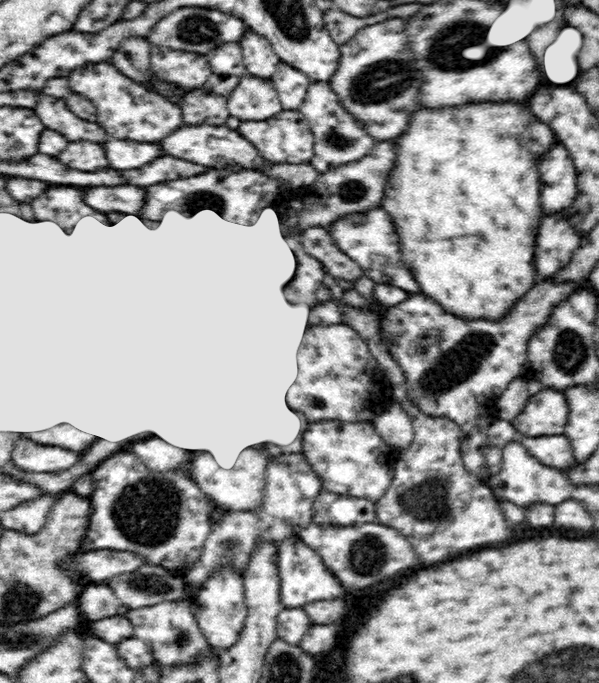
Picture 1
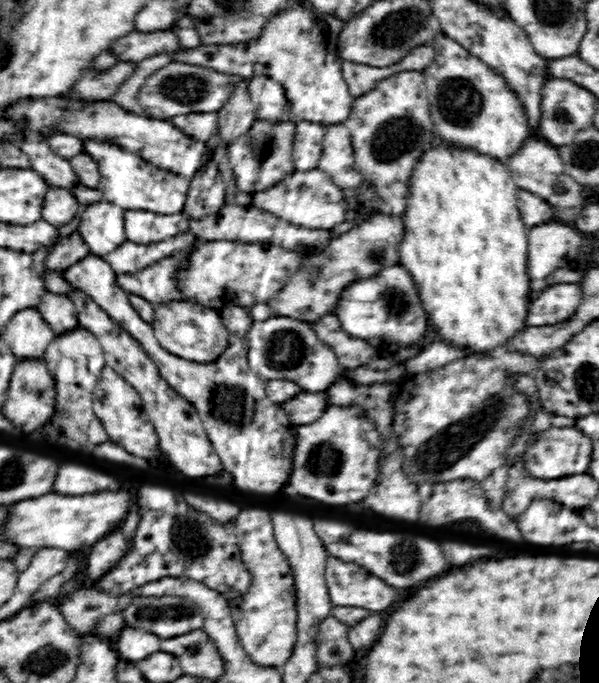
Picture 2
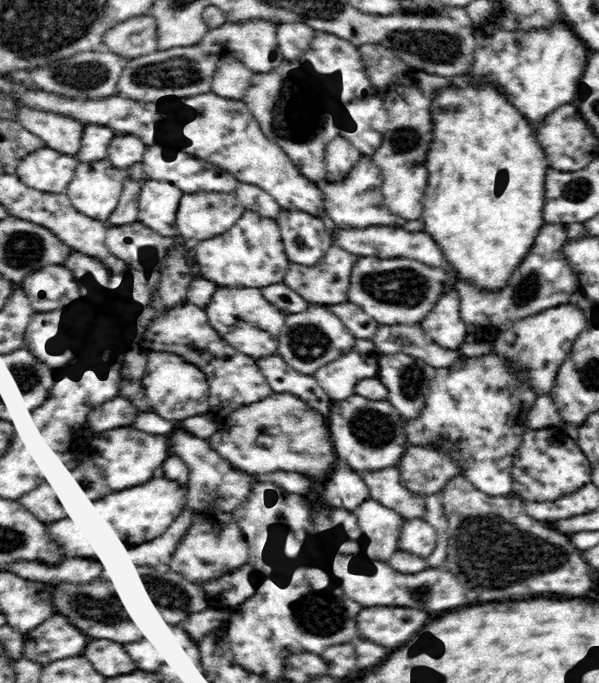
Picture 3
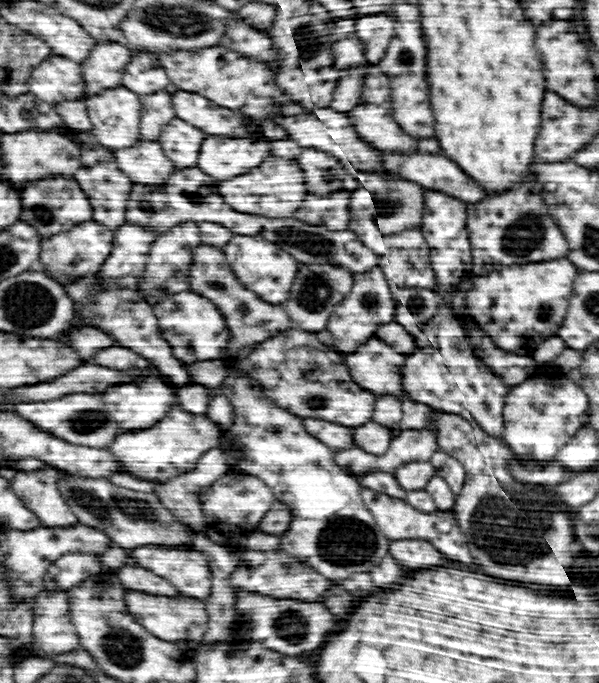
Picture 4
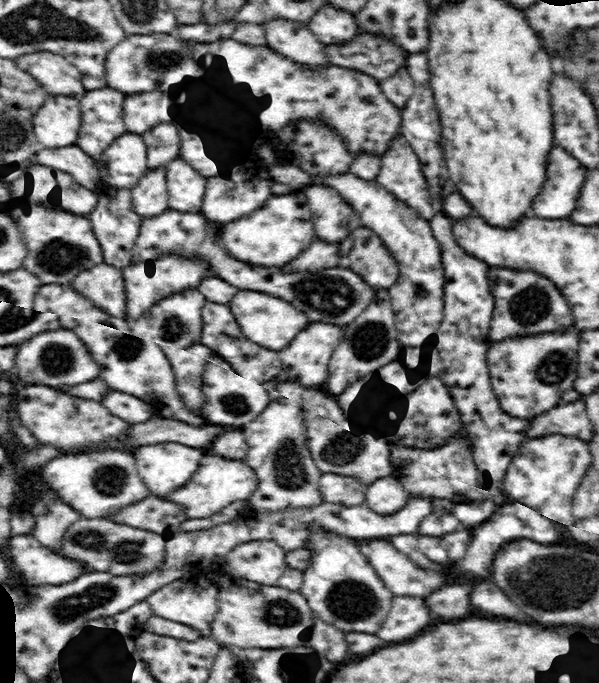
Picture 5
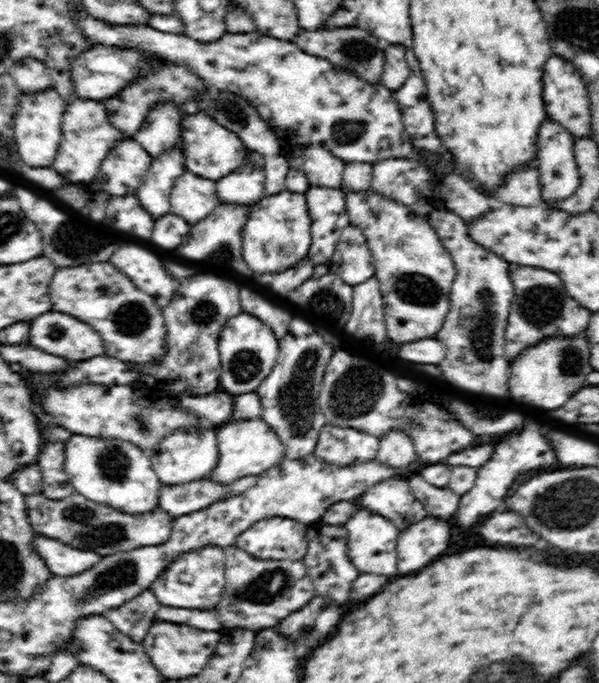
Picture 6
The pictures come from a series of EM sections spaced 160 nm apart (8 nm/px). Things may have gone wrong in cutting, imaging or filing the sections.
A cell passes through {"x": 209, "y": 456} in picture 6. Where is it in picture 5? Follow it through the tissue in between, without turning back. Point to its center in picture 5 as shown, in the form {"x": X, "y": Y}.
{"x": 164, "y": 468}

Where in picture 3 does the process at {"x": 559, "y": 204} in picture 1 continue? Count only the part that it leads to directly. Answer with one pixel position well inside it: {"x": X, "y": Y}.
{"x": 544, "y": 280}

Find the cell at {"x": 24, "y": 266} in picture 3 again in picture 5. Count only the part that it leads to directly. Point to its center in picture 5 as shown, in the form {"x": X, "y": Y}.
{"x": 40, "y": 185}

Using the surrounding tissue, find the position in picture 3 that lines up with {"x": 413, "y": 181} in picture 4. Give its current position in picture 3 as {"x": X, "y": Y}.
{"x": 403, "y": 264}

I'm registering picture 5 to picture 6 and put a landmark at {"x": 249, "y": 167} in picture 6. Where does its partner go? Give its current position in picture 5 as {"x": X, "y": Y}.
{"x": 244, "y": 171}

